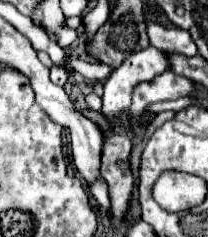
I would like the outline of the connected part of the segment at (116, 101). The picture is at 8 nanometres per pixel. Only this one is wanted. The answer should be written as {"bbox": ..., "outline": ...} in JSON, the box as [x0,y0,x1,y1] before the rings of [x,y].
{"bbox":[103,46,169,124],"outline":[[[149,46],[137,54],[131,54],[105,82],[103,114],[115,124],[121,124],[121,114],[131,106],[131,92],[139,82],[153,80],[161,72],[169,70],[165,52]]]}

